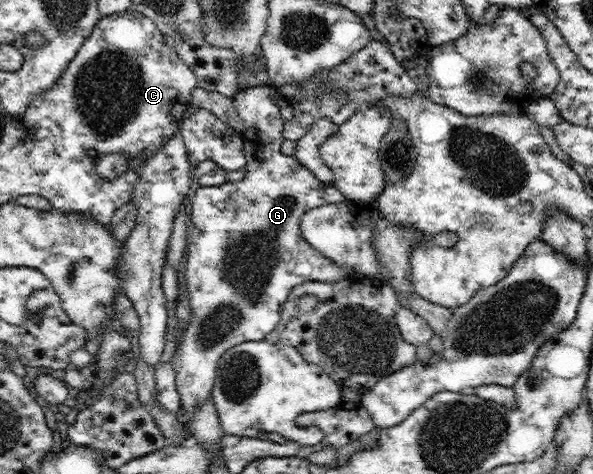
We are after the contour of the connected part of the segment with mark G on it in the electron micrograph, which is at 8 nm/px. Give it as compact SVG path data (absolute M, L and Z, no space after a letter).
M270 84L260 85L240 90L233 97L235 109L245 125L242 138L245 141L246 177L222 188L200 187L192 200L185 278L193 315L171 360L176 366L176 385L182 405L180 422L184 438L190 434L191 411L211 396L218 361L227 349L239 343L266 339L266 335L279 325L282 304L297 285L313 281L340 281L353 275L349 269L338 267L331 259L311 247L302 235L301 218L309 210L326 203L342 203L346 198L332 183L317 179L294 155L288 156L280 152L280 145L284 141L284 118L273 90Z

